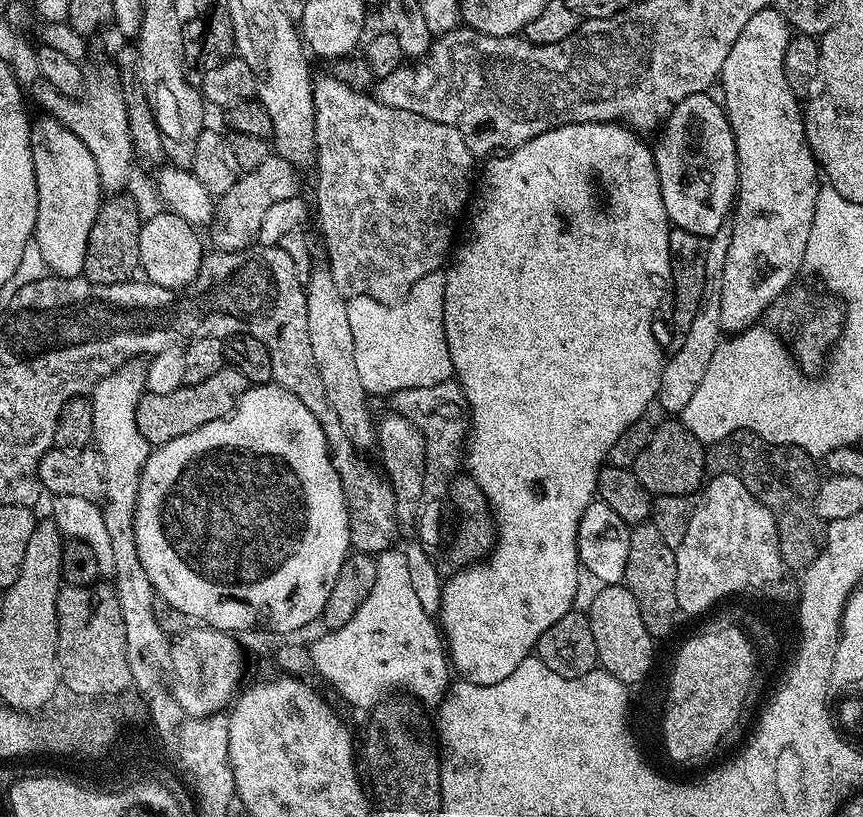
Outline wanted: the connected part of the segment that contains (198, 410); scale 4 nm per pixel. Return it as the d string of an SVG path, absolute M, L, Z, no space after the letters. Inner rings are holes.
M225 366L218 370L218 374L206 378L206 382L185 384L183 388L174 390L174 394L148 392L140 399L136 421L149 445L159 446L206 426L206 422L214 422L218 418L230 415L249 387L248 380L242 378L238 370Z

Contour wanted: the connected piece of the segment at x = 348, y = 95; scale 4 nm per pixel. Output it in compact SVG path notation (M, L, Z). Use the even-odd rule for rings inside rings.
M328 74L328 76L317 75L312 81L312 101L314 102L314 110L316 111L316 158L314 161L314 173L316 172L316 206L314 202L314 216L320 219L320 230L324 234L324 242L328 246L328 258L326 267L331 270L332 277L334 278L334 286L338 286L338 290L346 298L354 296L369 296L374 298L378 304L395 304L397 300L400 300L410 289L414 286L414 282L418 282L418 278L426 278L426 274L431 272L439 272L445 267L446 261L449 259L450 253L453 251L454 243L452 239L456 236L456 219L460 216L460 211L465 208L470 200L470 185L474 180L474 172L472 176L472 163L474 163L474 157L472 151L466 146L466 142L462 138L462 134L458 134L458 130L454 126L446 126L442 122L434 122L430 118L425 116L419 116L416 112L411 112L405 108L391 108L385 104L381 104L379 100L373 98L367 91L352 88L349 84L344 83L343 80L337 79L334 74Z

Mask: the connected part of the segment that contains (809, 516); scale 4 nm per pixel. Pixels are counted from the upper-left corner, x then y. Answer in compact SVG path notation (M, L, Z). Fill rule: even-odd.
M739 431L730 436L723 436L715 444L707 445L704 453L704 467L712 476L721 476L722 474L734 474L770 510L770 514L776 523L778 530L778 546L780 547L780 557L784 563L785 569L800 568L806 570L818 558L821 548L824 547L824 537L826 535L825 521L820 519L816 512L816 495L820 489L821 473L816 473L817 461L808 453L800 448L795 448L789 444L771 444L755 436L753 432Z

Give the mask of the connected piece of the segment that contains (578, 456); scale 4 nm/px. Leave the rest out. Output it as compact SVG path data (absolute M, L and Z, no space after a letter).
M563 124L560 128L551 128L538 134L538 138L530 138L530 142L522 146L493 155L485 163L489 164L485 166L484 173L481 176L479 173L474 188L472 225L468 228L468 237L461 248L459 245L451 253L450 263L444 272L446 346L450 350L454 379L464 391L470 421L462 460L467 475L478 482L482 494L488 499L496 526L496 542L484 559L469 564L460 572L451 573L440 589L438 624L442 629L447 659L461 680L482 686L502 682L502 678L518 670L527 656L533 655L538 638L542 638L542 634L546 634L546 630L550 630L550 626L562 618L562 614L573 611L575 604L572 603L576 600L576 591L580 588L580 576L582 577L578 554L578 522L582 522L586 506L590 506L597 495L596 483L601 468L605 467L610 446L618 442L622 430L641 420L647 413L644 411L654 404L660 394L666 352L660 349L660 344L656 341L652 323L656 320L660 299L664 292L666 296L672 279L670 221L666 206L662 206L662 186L658 182L653 149L649 145L647 148L640 140L643 139L637 133L622 124Z

